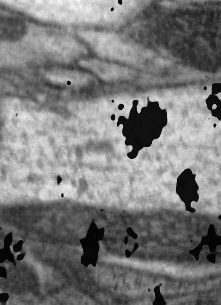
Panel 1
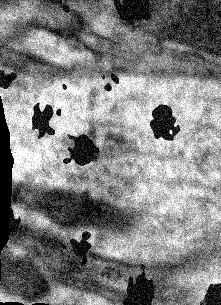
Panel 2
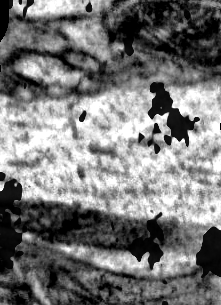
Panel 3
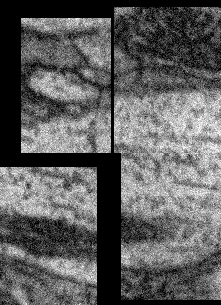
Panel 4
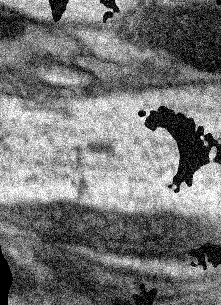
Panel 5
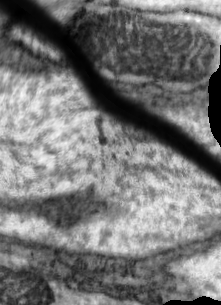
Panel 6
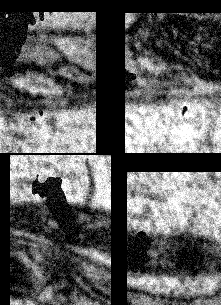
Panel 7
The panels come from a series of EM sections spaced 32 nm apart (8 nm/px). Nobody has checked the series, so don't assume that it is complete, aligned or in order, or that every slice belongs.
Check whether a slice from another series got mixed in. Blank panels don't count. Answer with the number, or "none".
none

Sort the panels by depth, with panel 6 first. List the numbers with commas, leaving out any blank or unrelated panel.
6, 2, 4, 3, 7, 5, 1

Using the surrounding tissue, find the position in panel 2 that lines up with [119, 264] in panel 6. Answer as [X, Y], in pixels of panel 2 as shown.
[112, 267]

